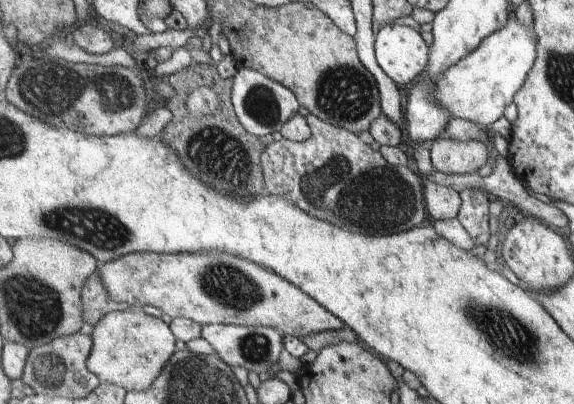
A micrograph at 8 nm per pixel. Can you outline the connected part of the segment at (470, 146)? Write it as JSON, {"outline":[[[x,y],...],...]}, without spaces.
{"outline":[[[435,140],[431,149],[433,166],[450,175],[474,173],[490,159],[490,151],[484,143],[482,140]]]}

